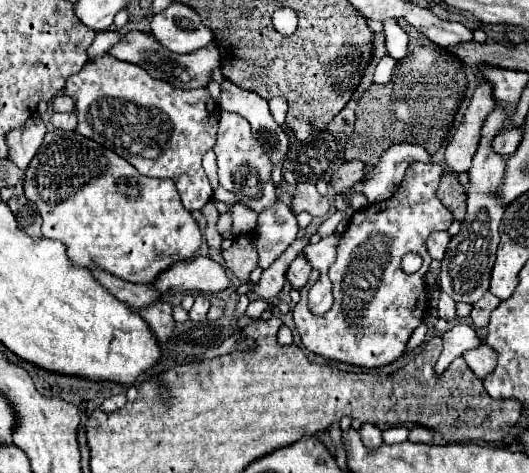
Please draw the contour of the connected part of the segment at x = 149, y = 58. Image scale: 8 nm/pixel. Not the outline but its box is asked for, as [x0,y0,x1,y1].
[108,29,220,89]

